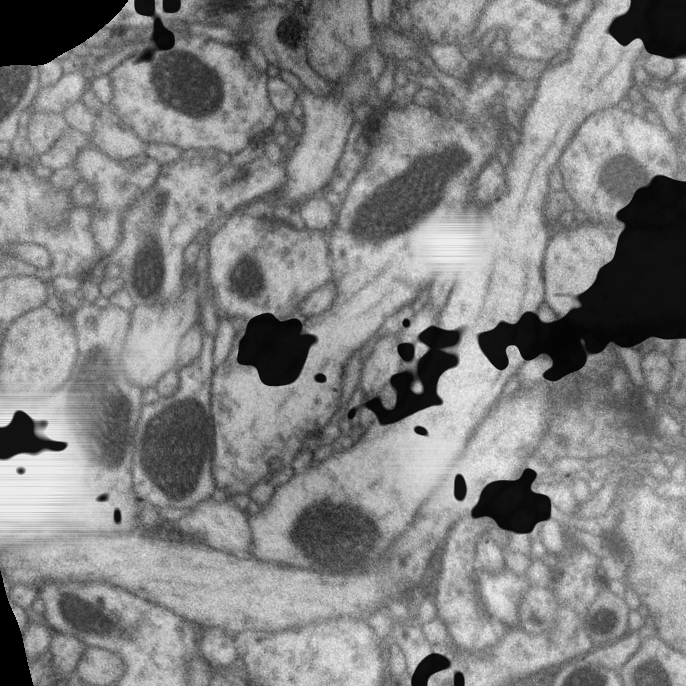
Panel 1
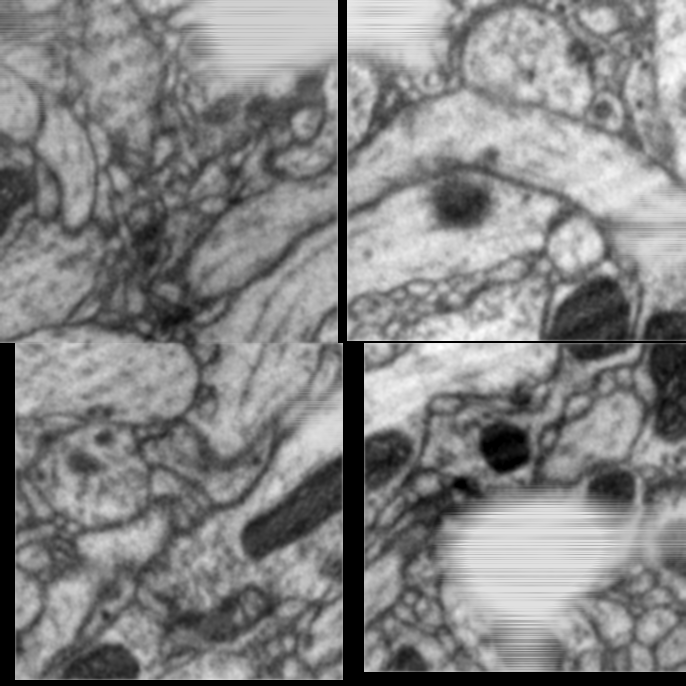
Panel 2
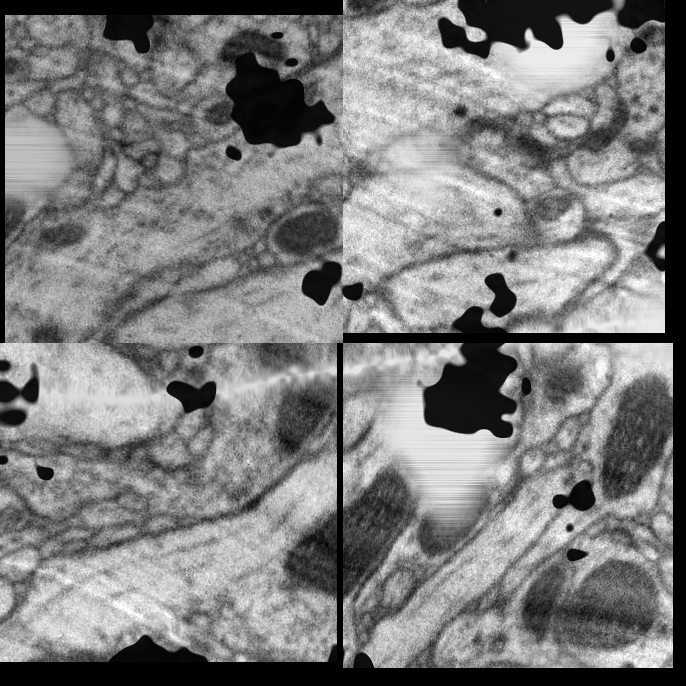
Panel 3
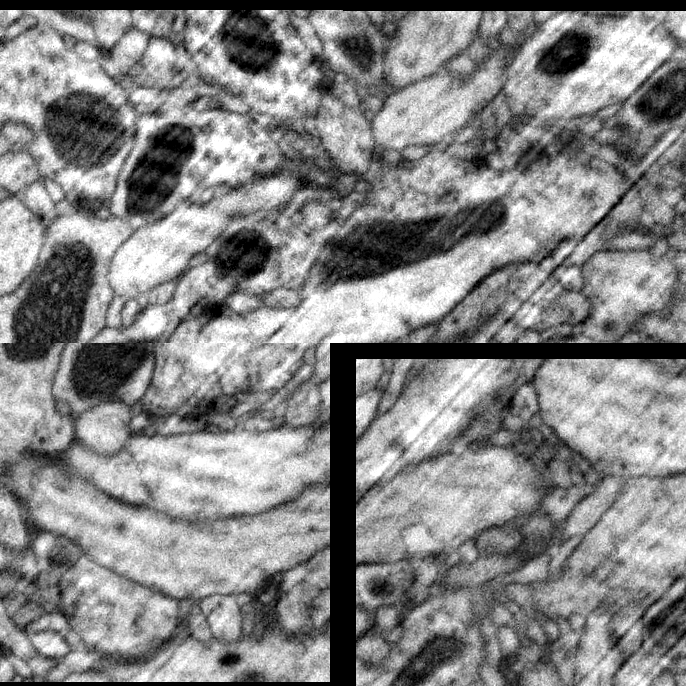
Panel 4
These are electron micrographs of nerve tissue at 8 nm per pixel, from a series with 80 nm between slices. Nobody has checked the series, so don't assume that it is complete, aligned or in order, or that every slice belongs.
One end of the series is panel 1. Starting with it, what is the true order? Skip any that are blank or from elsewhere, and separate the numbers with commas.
1, 2, 4, 3

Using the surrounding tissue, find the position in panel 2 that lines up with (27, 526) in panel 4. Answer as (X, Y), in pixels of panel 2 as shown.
(637, 142)

